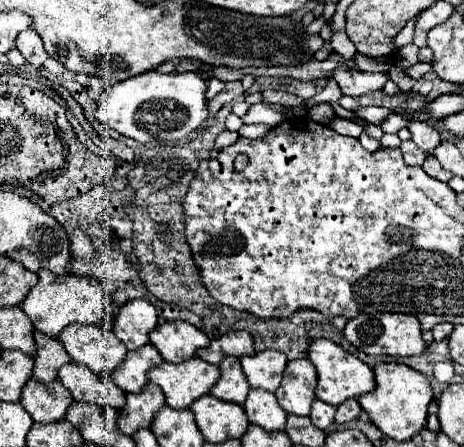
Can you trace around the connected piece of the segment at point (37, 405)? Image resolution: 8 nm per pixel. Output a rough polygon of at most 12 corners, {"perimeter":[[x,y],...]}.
{"perimeter":[[30,378],[20,404],[34,422],[64,420],[74,398],[60,380]]}

